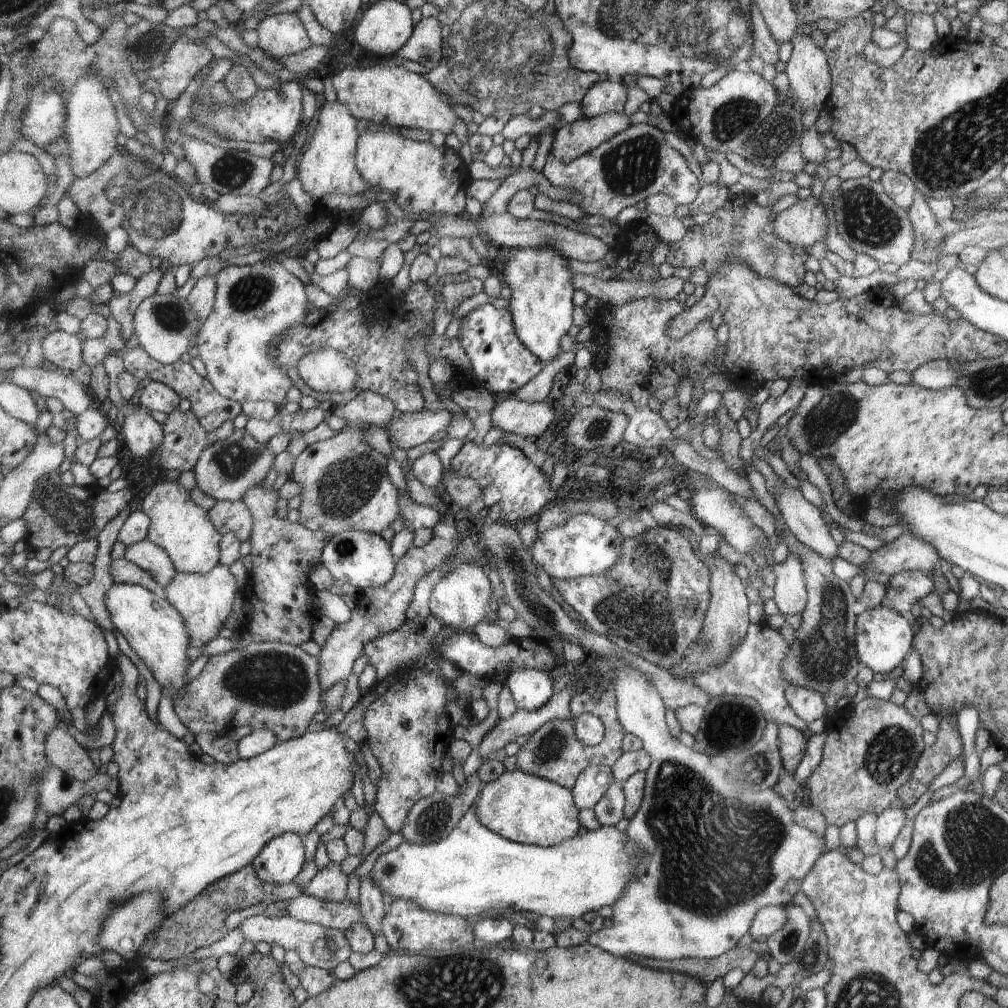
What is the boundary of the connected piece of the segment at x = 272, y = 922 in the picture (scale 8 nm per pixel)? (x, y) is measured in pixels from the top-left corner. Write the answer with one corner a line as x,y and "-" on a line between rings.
256,915
241,921
238,927
242,929
244,938
248,942
256,945
263,940
271,945
274,943
279,944
286,951
288,949
295,950
309,967
318,967
325,970
328,970
328,968
334,969
340,962
348,960
348,957
352,954
350,943
343,931
323,927
316,923
297,921
290,916
270,918

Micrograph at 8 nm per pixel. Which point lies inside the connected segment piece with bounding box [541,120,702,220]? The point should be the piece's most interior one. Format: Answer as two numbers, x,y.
634,164

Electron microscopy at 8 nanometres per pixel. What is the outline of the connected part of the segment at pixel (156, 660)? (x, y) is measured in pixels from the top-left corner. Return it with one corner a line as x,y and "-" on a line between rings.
114,583
106,593
106,606
111,616
112,624
121,632
133,648
134,652
145,662
145,665
153,673
158,684
170,692
173,702
180,693
186,693
186,670
190,663
186,657
190,637
186,632
185,622
182,615
164,598
140,585

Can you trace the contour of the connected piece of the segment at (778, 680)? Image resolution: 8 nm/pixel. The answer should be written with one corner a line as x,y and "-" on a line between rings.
764,622
749,623
748,639
744,639
744,642
736,646
731,657
717,667
710,667
707,671
696,673
692,676
692,681
701,686
713,701
722,694
749,696
760,705
767,722
776,722
778,726
793,726
795,729
802,730
810,738
814,735
816,727
802,720
792,710
785,697
786,682
781,664
790,648
791,646
784,641
780,632
770,629
770,625

